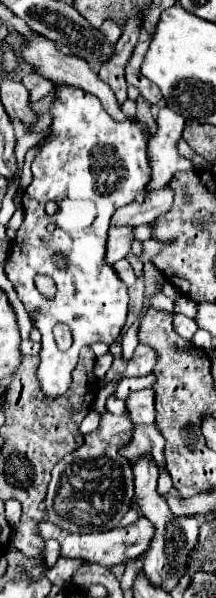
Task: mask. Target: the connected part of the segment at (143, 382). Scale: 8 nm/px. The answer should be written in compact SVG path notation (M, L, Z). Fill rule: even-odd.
M153 373L135 378L122 379L113 395L121 400L126 400L129 394L137 390L151 388L156 381L156 377Z

